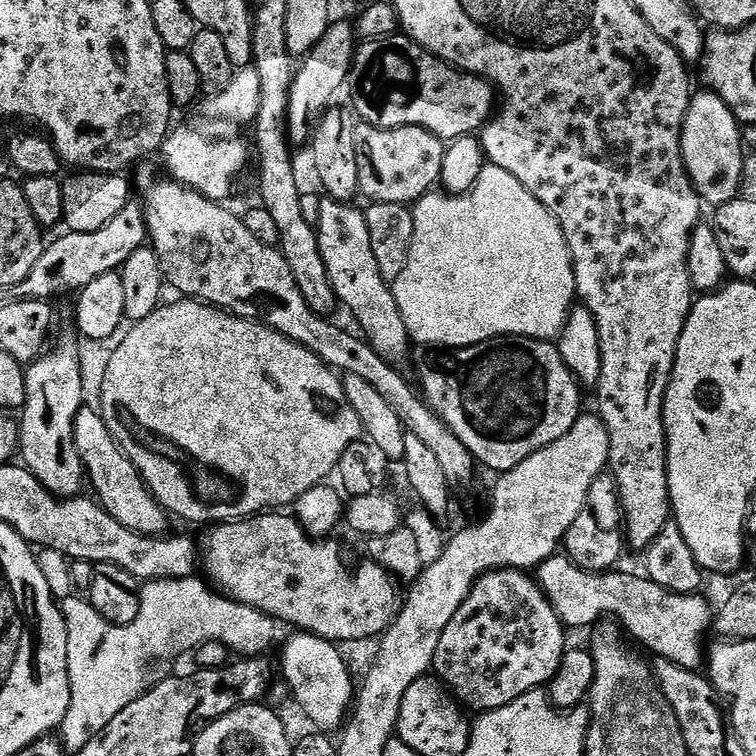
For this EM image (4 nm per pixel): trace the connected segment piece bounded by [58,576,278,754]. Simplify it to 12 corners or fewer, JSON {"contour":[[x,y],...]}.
{"contour":[[196,576],[116,624],[62,600],[65,753],[206,643],[256,658],[277,621]]}

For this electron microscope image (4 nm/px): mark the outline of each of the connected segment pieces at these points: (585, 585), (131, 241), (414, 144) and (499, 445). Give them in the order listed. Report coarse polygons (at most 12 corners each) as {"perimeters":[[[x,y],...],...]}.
{"perimeters":[[[567,555],[538,583],[565,629],[615,618],[653,657],[699,669],[703,595]],[[130,202],[102,230],[65,231],[14,290],[25,300],[79,293],[145,247]],[[418,126],[352,137],[360,192],[412,206],[440,184],[446,144]],[[555,343],[414,352],[419,391],[492,474],[558,442],[582,385]]]}

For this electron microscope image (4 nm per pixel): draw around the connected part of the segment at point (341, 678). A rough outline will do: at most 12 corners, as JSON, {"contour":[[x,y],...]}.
{"contour":[[293,631],[284,680],[320,730],[339,729],[354,680],[331,640]]}

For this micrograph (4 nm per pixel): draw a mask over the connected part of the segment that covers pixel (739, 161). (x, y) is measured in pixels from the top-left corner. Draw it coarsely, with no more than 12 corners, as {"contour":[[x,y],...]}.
{"contour":[[711,90],[693,95],[682,158],[705,205],[741,195],[746,145]]}

